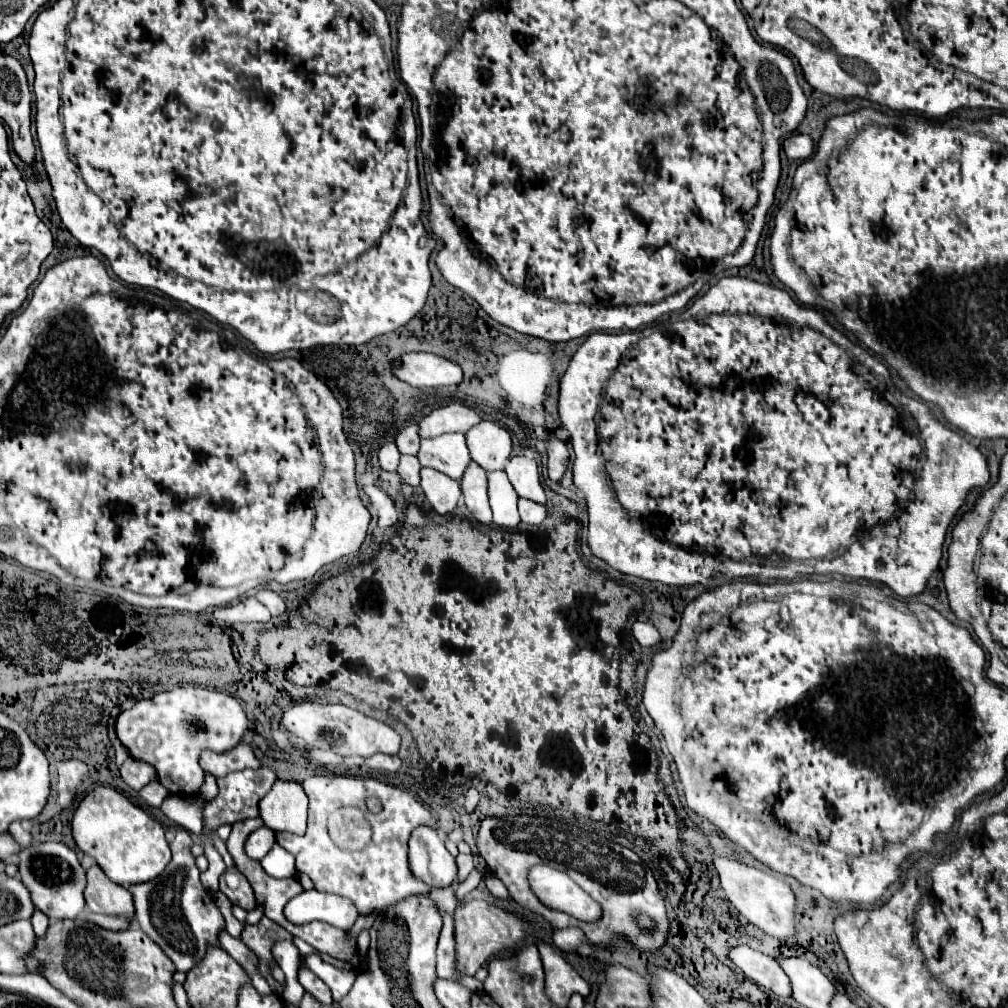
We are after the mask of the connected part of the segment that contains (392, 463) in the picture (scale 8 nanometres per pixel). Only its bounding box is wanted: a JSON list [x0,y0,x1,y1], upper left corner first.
[379,442,401,472]

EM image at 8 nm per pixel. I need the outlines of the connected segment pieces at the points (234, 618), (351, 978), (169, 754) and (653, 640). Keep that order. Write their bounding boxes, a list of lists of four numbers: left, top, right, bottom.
[[213,596,271,622],[303,954,355,1000],[115,686,247,796],[633,622,661,648]]

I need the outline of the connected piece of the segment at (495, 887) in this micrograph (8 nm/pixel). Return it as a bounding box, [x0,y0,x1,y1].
[485,872,509,898]

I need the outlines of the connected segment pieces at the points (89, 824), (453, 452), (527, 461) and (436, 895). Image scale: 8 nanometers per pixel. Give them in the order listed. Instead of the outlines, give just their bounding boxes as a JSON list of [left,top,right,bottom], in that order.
[[71,786,171,886],[417,434,471,480],[505,456,545,504],[425,888,457,914]]

